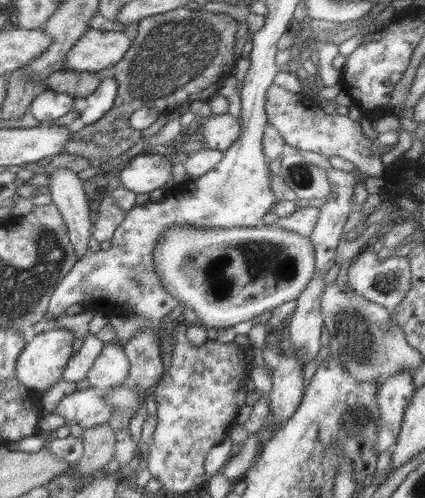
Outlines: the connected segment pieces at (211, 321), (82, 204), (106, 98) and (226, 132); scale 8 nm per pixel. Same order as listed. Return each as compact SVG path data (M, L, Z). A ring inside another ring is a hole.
M277 224L271 226L263 226L261 228L253 227L238 227L238 228L192 228L181 226L168 229L155 242L153 252L151 252L151 259L153 259L153 273L160 277L162 288L170 296L173 296L180 305L185 308L190 308L196 315L197 323L210 328L229 328L234 324L239 324L245 320L255 320L263 312L272 311L277 306L288 301L295 301L299 294L307 287L307 284L312 280L315 272L314 267L314 246L307 237L290 232L280 228Z
M57 168L48 176L51 202L61 214L68 240L73 246L76 260L87 252L87 242L92 236L89 222L87 198L83 192L82 181L77 174L67 168Z
M111 75L101 78L97 88L84 98L85 108L79 113L79 120L85 125L99 120L113 106L116 92L117 82Z
M209 114L201 124L203 147L225 153L238 140L240 124L237 117L225 114Z

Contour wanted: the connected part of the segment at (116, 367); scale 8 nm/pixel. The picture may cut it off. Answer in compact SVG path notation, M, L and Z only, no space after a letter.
M105 343L101 353L95 357L93 365L87 371L89 387L95 394L102 395L107 389L117 387L128 381L129 362L123 352L123 344Z

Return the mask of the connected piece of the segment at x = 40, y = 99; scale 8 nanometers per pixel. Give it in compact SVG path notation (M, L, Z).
M45 89L33 97L29 105L29 112L35 120L41 124L47 124L54 118L59 118L72 110L73 99L72 96L64 92L53 92Z

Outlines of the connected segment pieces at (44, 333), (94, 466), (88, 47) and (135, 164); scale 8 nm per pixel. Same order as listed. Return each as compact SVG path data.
M46 327L34 335L29 342L24 344L15 363L15 376L19 384L32 391L43 393L59 381L61 373L65 369L65 363L71 357L73 339L73 332L69 332L65 328Z
M107 423L83 430L83 454L76 462L77 476L94 476L114 458L115 436Z
M89 28L66 52L65 66L77 72L97 73L104 68L111 70L129 49L131 41L121 31Z
M143 151L127 160L126 166L119 172L120 185L137 195L167 187L171 180L171 167L167 156Z

